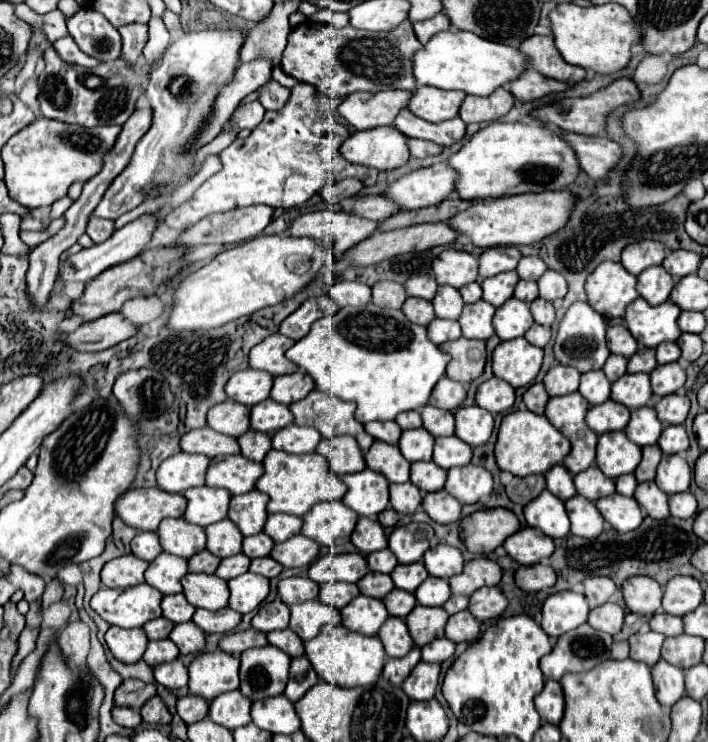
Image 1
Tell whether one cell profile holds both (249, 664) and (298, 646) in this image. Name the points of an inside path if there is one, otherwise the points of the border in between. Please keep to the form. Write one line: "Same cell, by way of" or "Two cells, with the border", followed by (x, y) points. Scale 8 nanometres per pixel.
Two cells, with the border (269, 644), (275, 645), (276, 647), (278, 647), (278, 649), (282, 649), (282, 651), (285, 651), (291, 658)

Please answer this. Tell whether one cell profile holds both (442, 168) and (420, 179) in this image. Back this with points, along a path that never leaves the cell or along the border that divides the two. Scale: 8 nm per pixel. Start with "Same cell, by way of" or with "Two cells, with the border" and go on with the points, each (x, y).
Same cell, by way of (434, 179)

